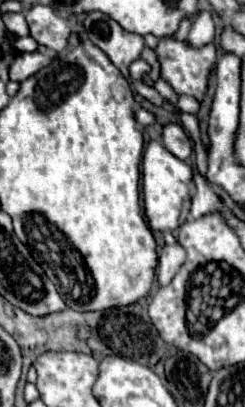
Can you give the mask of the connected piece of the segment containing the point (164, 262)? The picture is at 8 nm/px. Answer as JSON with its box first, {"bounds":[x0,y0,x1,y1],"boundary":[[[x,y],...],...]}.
{"bounds":[158,243,186,285],"boundary":[[[180,243],[166,245],[160,253],[160,259],[158,259],[158,283],[160,285],[170,283],[184,261],[186,261],[186,251]]]}

